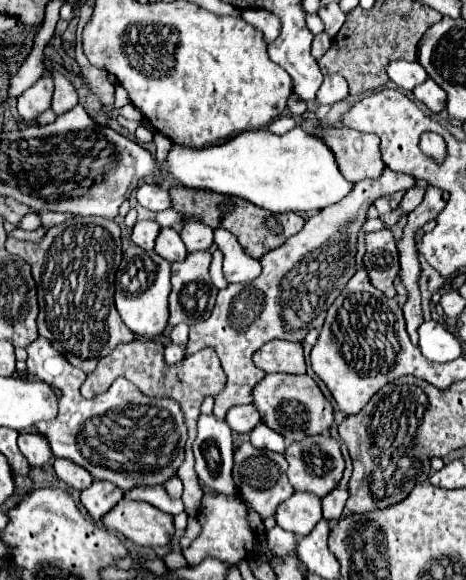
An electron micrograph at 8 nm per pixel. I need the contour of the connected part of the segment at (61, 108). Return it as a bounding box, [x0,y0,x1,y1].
[45,60,79,114]

